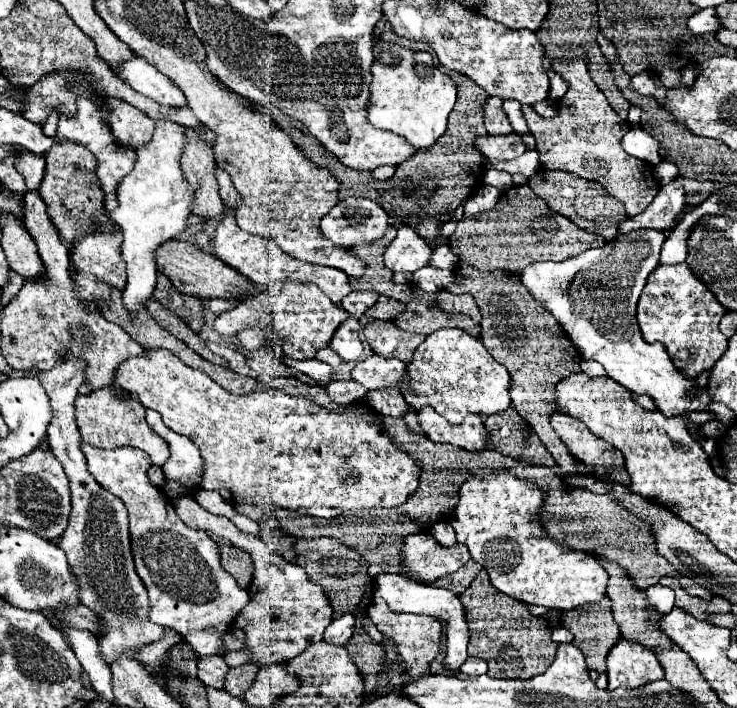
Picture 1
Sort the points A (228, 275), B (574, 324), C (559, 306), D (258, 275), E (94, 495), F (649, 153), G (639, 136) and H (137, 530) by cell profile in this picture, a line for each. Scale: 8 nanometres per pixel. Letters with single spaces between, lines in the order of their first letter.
A
B C
D
E
F G
H

